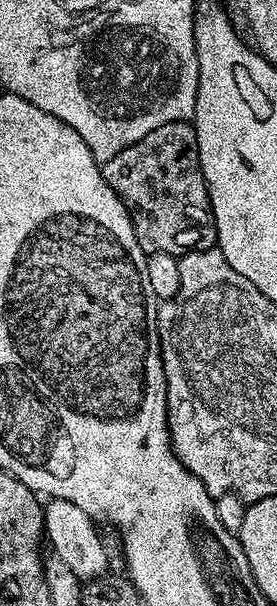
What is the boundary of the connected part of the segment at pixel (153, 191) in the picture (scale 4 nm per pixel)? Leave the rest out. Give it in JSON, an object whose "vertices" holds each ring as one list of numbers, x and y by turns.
{"vertices":[[169,121,153,131,144,131,129,147,121,146,109,159,103,160,102,174,110,189,114,189,128,208,138,245,148,255,161,251,179,257,189,251,210,251,217,246,216,222,200,168,196,129,191,122]]}

